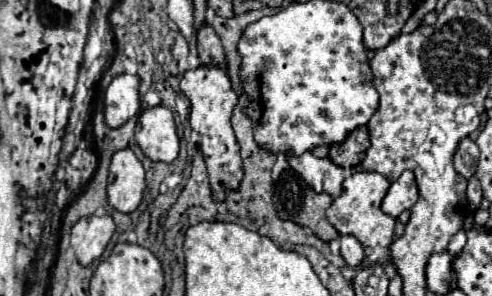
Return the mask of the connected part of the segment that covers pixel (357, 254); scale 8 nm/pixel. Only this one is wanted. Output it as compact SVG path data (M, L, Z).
M341 235L339 241L341 241L341 255L347 261L347 265L351 267L361 265L361 261L365 259L365 253L359 239L355 239L353 235Z

